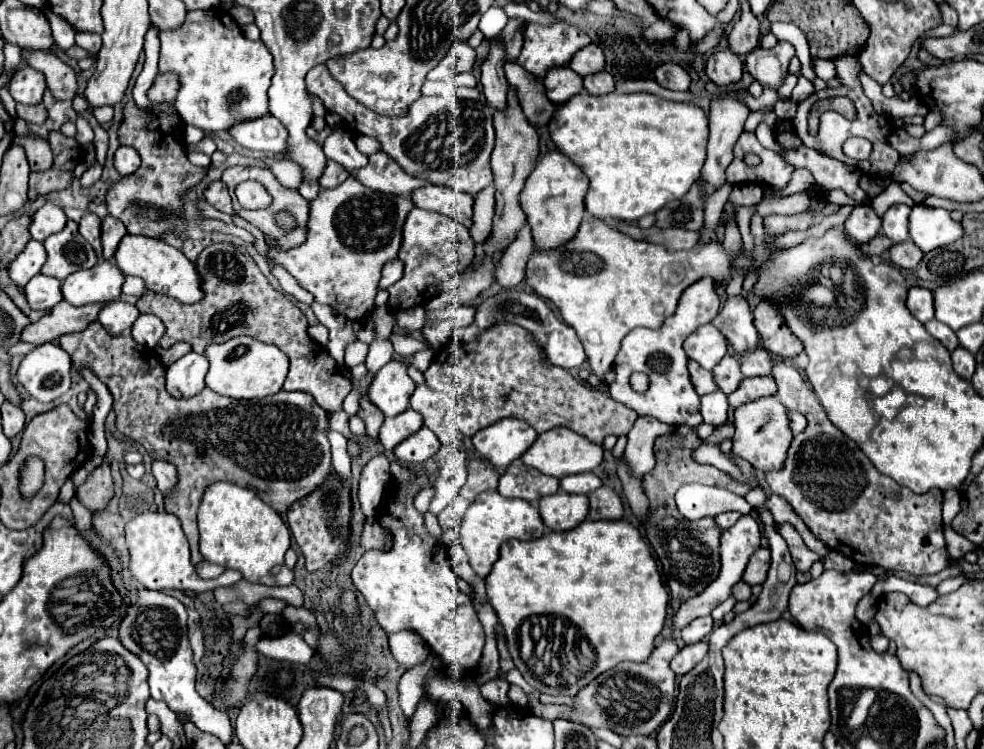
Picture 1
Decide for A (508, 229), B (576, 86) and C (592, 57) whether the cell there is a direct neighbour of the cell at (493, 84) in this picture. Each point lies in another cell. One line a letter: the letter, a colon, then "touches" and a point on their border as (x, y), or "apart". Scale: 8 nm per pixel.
A: touches (507, 103)
B: apart
C: apart

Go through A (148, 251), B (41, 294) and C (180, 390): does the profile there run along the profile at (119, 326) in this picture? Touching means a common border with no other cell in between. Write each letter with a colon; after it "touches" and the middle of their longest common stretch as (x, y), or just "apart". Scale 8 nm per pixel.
A: apart
B: apart
C: apart

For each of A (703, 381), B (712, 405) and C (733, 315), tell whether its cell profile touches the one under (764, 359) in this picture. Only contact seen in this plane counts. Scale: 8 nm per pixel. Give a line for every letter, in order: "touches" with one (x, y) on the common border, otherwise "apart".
A: apart
B: apart
C: touches (749, 350)

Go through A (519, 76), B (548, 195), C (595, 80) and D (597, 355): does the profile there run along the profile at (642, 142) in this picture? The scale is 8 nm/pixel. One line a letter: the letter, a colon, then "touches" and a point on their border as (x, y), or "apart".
A: touches (552, 115)
B: touches (582, 172)
C: touches (597, 95)
D: touches (598, 218)

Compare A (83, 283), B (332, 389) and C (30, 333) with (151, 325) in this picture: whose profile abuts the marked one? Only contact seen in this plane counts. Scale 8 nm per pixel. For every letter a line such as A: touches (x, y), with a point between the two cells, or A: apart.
A: apart
B: touches (161, 323)
C: apart

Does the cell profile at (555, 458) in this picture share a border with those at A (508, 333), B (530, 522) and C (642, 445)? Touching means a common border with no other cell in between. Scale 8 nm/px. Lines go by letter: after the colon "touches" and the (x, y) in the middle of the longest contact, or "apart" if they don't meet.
A: touches (573, 431)
B: apart
C: apart

